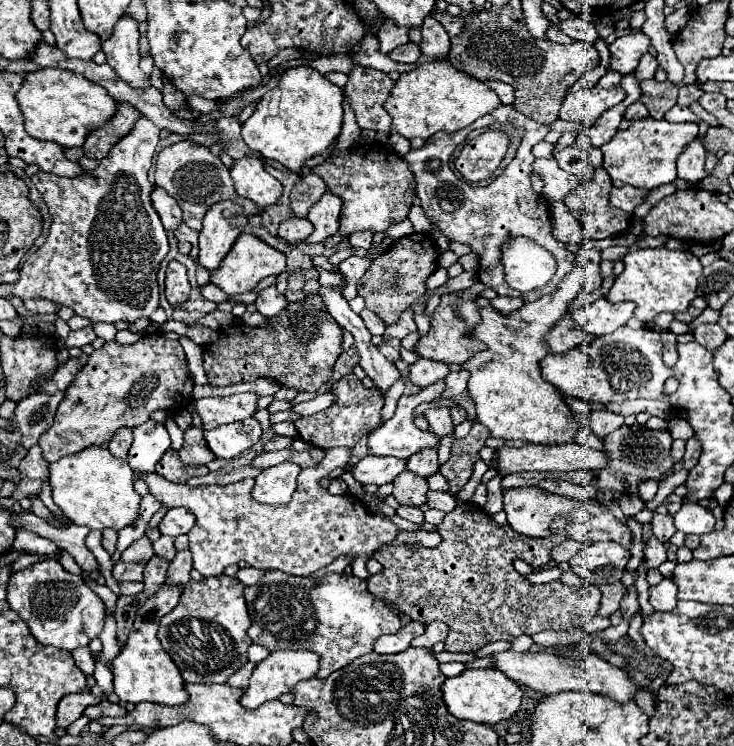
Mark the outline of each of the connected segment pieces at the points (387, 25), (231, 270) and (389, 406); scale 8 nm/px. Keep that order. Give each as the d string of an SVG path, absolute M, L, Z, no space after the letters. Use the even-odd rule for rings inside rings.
M385 20L381 30L377 32L377 38L379 38L379 44L381 44L381 52L389 54L397 46L409 42L407 34L409 34L409 28L397 26L397 24L393 24L393 20Z
M241 234L237 238L237 242L233 244L233 248L229 250L229 254L225 256L225 260L221 262L221 268L217 268L217 272L211 272L211 282L227 294L241 294L241 292L253 290L261 278L281 274L283 270L285 270L285 254L283 252L271 248L255 234Z
M397 380L393 384L393 388L385 396L385 406L383 406L383 414L381 414L383 418L381 418L381 422L387 422L393 416L393 412L397 408L397 400L399 400L401 394L403 394L403 380Z

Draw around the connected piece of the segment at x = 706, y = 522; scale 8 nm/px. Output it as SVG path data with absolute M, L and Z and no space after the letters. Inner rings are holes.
M683 502L681 510L673 516L673 520L675 520L675 528L679 532L695 534L695 536L709 534L709 532L713 532L713 526L715 526L715 516L701 504Z

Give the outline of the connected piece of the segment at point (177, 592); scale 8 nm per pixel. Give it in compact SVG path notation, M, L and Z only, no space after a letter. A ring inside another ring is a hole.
M161 586L159 592L155 596L151 596L151 600L147 600L141 610L135 616L135 624L127 636L125 646L121 648L119 656L111 662L111 672L113 672L113 692L121 698L121 702L131 702L131 704L139 704L139 702L155 702L155 704L163 704L163 706L177 706L177 704L185 704L187 700L187 692L183 688L183 680L181 680L181 672L177 670L177 666L173 664L173 660L169 660L169 654L161 648L161 642L157 638L157 628L159 628L159 620L161 616L165 616L171 608L175 608L175 604L179 602L181 596L181 586L173 588L173 586Z

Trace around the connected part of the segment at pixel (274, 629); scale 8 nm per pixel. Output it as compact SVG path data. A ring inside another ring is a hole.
M267 570L261 576L261 584L245 586L245 600L251 616L249 636L253 644L265 646L267 650L311 650L319 654L317 678L327 678L331 672L343 668L351 660L373 652L373 644L383 634L393 634L401 628L401 620L395 610L375 600L367 592L367 582L351 574L325 574L323 578L301 578L283 574L279 570Z

